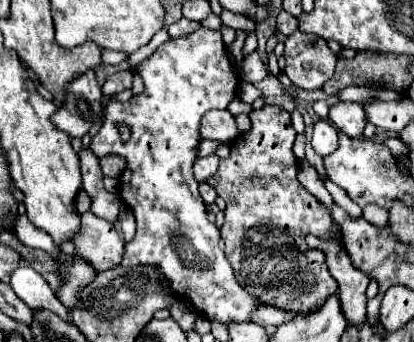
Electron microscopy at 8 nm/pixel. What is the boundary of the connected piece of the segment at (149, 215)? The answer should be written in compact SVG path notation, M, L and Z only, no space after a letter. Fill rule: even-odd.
M198 28L190 36L170 38L164 42L150 58L138 64L136 68L144 82L144 92L132 96L128 102L110 100L106 106L106 120L96 136L92 136L90 150L98 156L120 156L126 160L126 168L120 176L120 200L132 210L138 230L132 242L126 244L122 266L138 264L156 264L160 272L170 280L172 290L188 300L200 314L208 320L218 320L224 324L230 322L248 322L250 314L260 306L260 300L250 296L234 278L234 272L224 256L220 246L220 232L210 224L206 216L206 204L198 194L198 182L192 174L192 164L198 158L200 144L200 118L208 110L226 110L228 104L236 98L240 84L238 72L230 62L228 50L222 42L218 30ZM116 124L128 124L132 130L130 140L124 144L118 136Z

